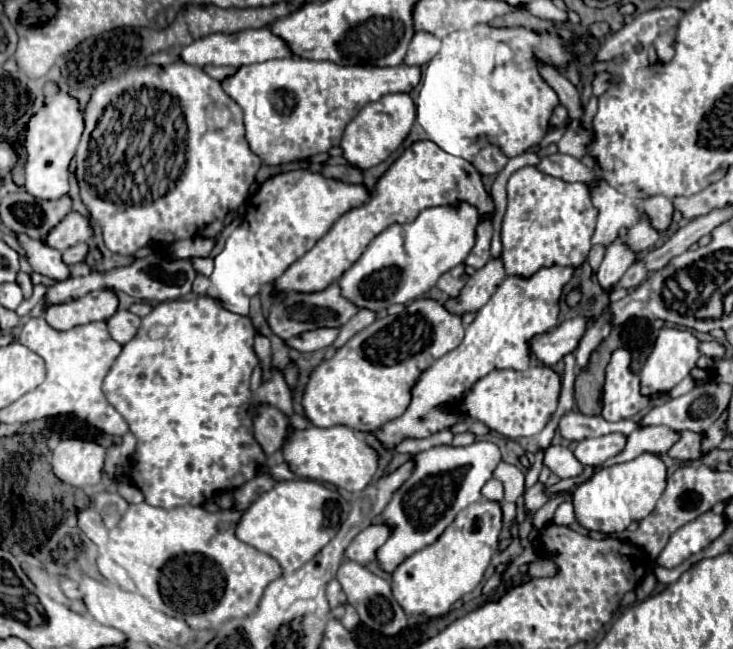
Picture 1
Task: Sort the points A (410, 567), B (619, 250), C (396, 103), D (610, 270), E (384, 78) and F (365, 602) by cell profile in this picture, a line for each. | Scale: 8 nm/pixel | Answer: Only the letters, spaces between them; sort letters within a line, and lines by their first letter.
A
B D
C
E
F

